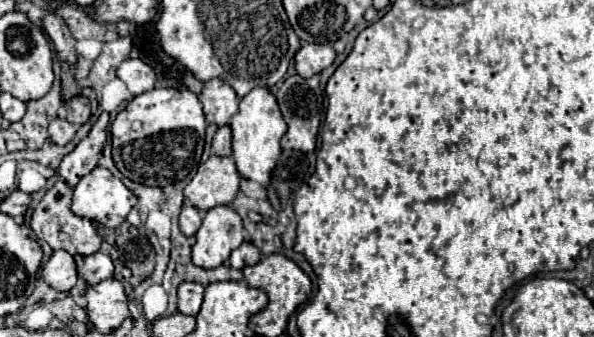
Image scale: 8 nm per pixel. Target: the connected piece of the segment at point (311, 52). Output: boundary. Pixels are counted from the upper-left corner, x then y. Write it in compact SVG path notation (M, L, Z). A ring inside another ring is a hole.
M302 44L302 48L296 54L296 72L302 78L310 78L324 68L332 66L336 58L336 52L330 44Z

